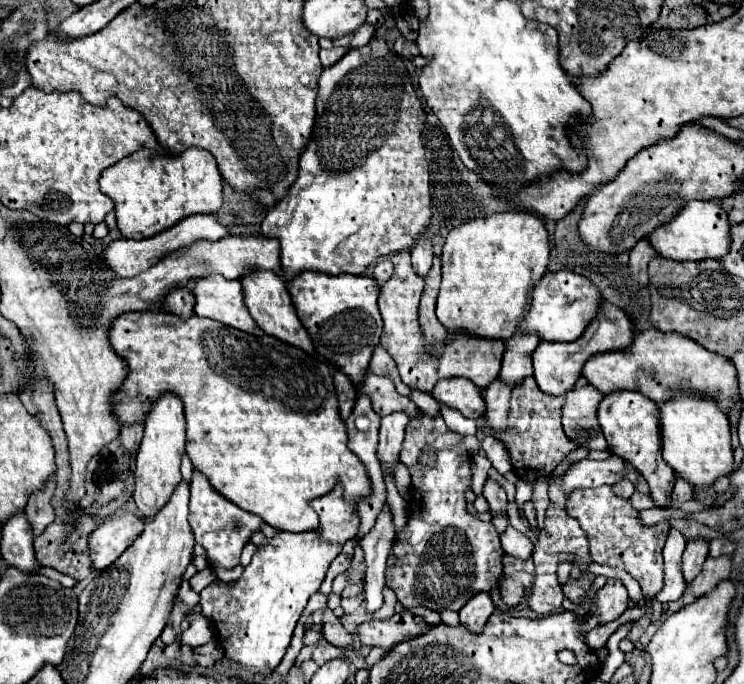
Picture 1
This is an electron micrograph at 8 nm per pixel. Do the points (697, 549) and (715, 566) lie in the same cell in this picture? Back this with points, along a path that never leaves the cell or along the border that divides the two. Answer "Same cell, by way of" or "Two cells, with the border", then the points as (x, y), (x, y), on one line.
Two cells, with the border (686, 586), (689, 586), (697, 578), (697, 575), (701, 573), (703, 565), (705, 564), (705, 561), (707, 560), (708, 556)

